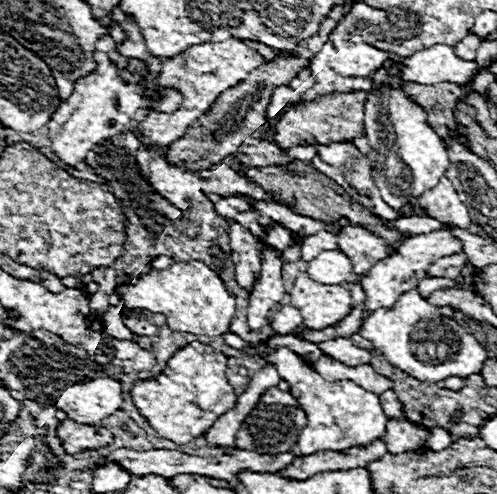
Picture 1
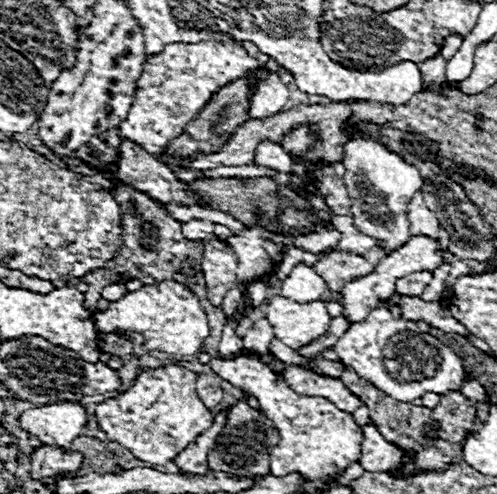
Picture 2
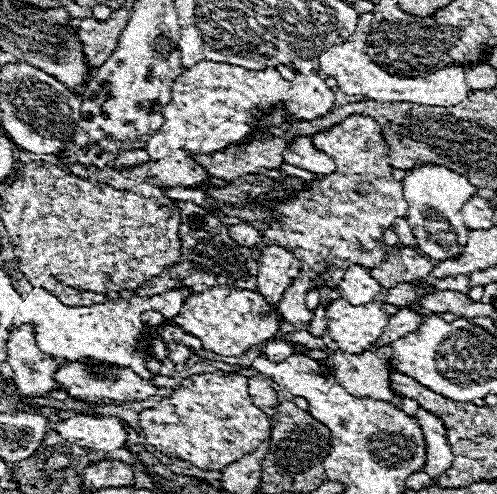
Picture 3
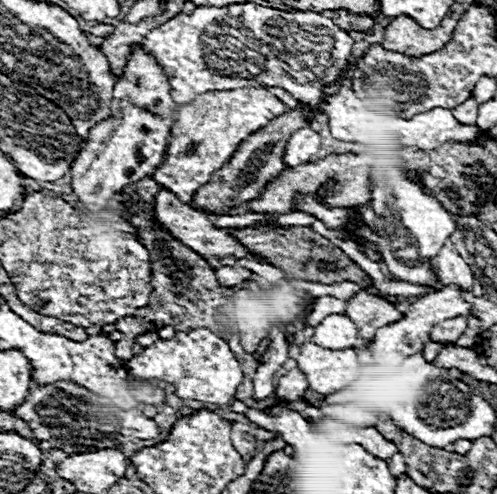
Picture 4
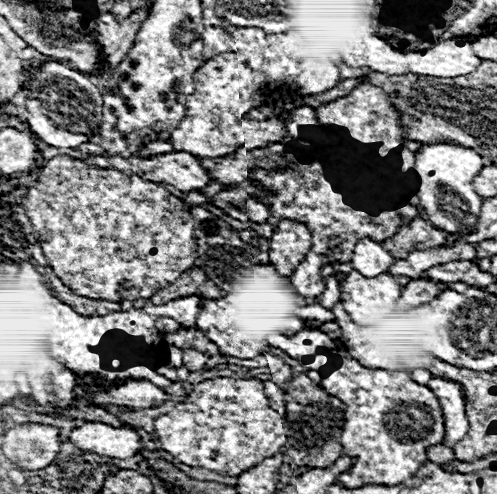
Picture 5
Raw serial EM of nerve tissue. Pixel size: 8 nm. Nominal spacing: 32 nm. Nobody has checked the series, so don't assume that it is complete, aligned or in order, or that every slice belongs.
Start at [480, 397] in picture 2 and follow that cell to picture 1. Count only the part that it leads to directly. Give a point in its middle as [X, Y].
[494, 375]

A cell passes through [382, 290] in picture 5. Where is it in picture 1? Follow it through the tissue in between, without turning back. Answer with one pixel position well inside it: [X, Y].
[321, 305]

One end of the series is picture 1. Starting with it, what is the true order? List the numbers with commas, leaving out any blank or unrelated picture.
1, 4, 2, 3, 5

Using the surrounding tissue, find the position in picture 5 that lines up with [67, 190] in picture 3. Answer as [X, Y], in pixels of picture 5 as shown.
[94, 184]

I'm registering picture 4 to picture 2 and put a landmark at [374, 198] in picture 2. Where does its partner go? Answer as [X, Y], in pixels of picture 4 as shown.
[407, 245]

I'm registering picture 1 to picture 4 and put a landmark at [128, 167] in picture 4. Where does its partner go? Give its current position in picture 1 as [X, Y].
[107, 119]

